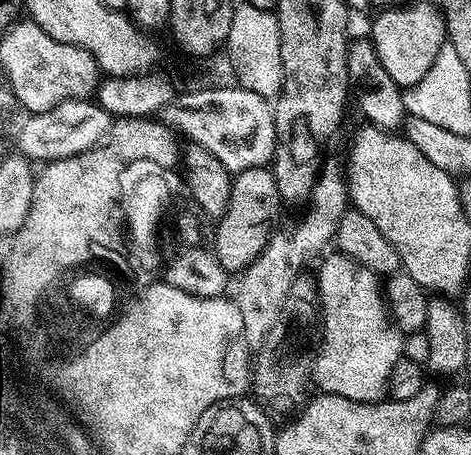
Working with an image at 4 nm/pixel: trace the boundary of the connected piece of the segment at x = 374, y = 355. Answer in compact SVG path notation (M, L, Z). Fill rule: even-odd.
M338 251L332 253L332 257L322 258L323 266L319 269L319 277L317 276L323 315L323 343L315 361L316 384L322 392L341 395L345 399L382 401L389 393L393 367L403 356L405 334L393 323L380 274L369 271L369 267L349 259L344 253Z

